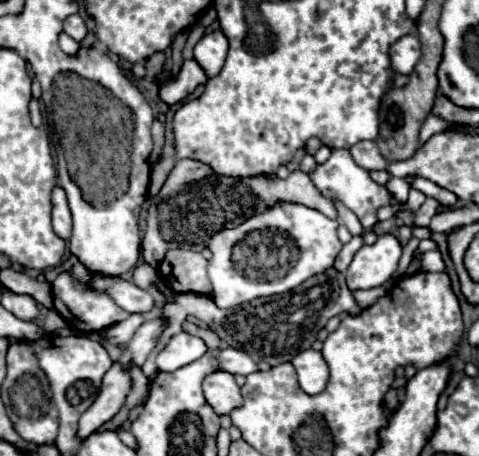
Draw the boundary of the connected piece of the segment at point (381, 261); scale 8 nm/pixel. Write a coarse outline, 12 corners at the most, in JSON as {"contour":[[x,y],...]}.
{"contour":[[395,235],[363,245],[345,273],[357,291],[383,285],[403,249]]}

